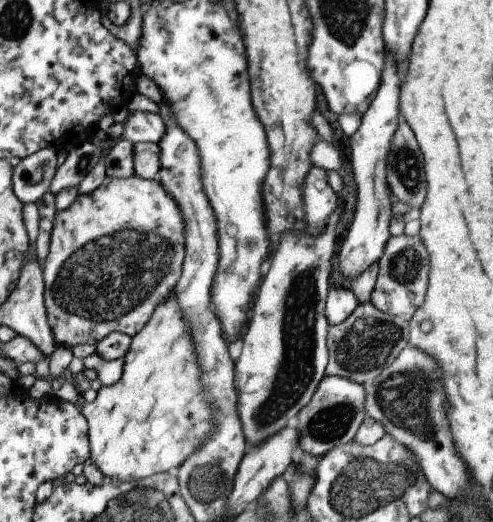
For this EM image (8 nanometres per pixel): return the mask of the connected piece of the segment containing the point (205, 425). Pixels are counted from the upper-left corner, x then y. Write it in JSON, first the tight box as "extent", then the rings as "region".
{"extent":[78,291,210,482],"region":[[[170,291],[170,295],[168,295],[162,303],[156,305],[154,311],[152,311],[152,315],[150,315],[150,319],[144,323],[144,327],[131,338],[132,341],[130,341],[128,351],[123,357],[123,372],[120,379],[118,379],[114,385],[110,385],[110,387],[102,386],[98,391],[95,391],[96,397],[94,397],[91,403],[81,401],[78,403],[78,408],[87,421],[90,461],[94,463],[94,467],[97,467],[103,476],[112,477],[122,482],[144,479],[158,472],[166,472],[166,469],[170,467],[178,469],[178,467],[196,451],[196,447],[202,443],[202,439],[206,437],[206,433],[208,433],[208,429],[210,429],[208,411],[206,411],[206,407],[204,407],[204,403],[202,403],[202,399],[200,399],[200,385],[196,383],[196,379],[198,379],[198,369],[196,369],[196,361],[192,359],[192,345],[190,345],[192,339],[190,339],[190,335],[188,335],[188,327],[186,327],[186,323],[184,323],[184,319],[182,319],[182,311],[180,311],[180,307],[178,307],[178,303],[176,303],[174,291]]]}

